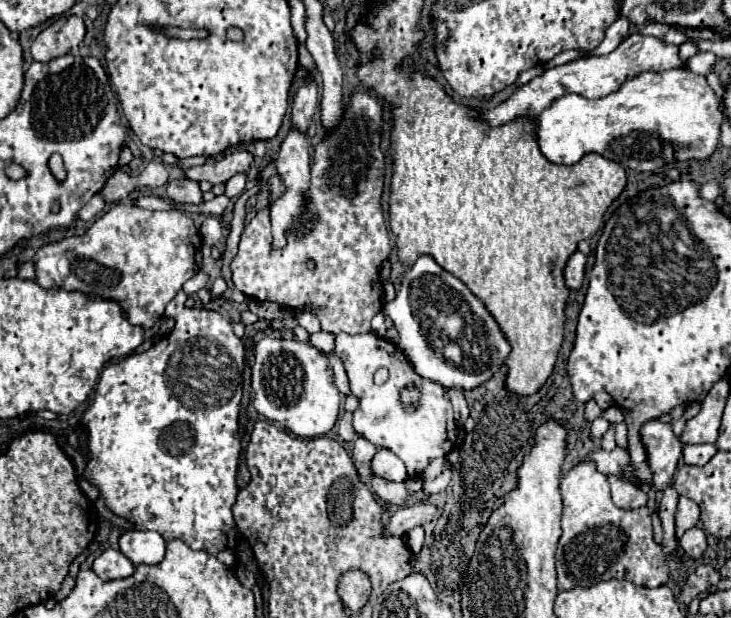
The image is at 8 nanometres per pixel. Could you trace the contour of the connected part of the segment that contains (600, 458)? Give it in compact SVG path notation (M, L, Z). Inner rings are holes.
M615 447L613 451L593 451L585 457L581 457L581 461L593 461L597 471L603 473L603 475L617 475L623 471L631 471L631 465L629 465L629 453L621 447Z

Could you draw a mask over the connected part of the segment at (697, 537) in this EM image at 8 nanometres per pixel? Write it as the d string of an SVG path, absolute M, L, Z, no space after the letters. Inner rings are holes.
M693 527L689 529L681 539L679 539L679 545L683 547L685 555L689 559L699 559L705 555L705 549L707 549L707 539L705 539L705 531L699 529L699 527Z

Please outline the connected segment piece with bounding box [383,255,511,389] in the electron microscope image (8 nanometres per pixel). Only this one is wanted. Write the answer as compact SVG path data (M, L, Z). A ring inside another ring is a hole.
M429 255L419 257L417 263L405 273L397 297L383 307L383 313L393 321L395 329L399 331L401 337L399 347L409 359L411 367L421 377L439 381L445 389L449 387L475 389L477 385L485 383L503 365L503 359L511 351L499 325L485 309L485 305L457 277L441 269ZM443 311L445 315L463 317L463 327L457 331L455 339L437 343L441 339L437 321L439 321L439 313ZM447 343L455 343L459 347L461 361L449 359L449 355L445 353Z

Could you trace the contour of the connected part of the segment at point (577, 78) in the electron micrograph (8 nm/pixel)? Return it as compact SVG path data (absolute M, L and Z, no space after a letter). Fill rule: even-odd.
M633 33L629 37L625 37L621 41L621 45L611 51L609 55L603 57L583 57L583 59L575 59L567 65L561 67L553 67L553 69L545 69L543 75L531 79L529 83L521 85L511 97L507 97L505 101L501 101L495 107L489 107L485 111L481 111L479 119L485 121L491 127L501 127L507 123L513 123L517 119L537 119L539 113L557 97L563 97L567 93L577 93L583 95L587 99L597 99L597 97L605 97L613 91L619 89L619 85L635 75L639 75L641 71L667 71L673 67L679 67L683 61L677 55L677 45L669 45L657 37L643 37L639 33Z

